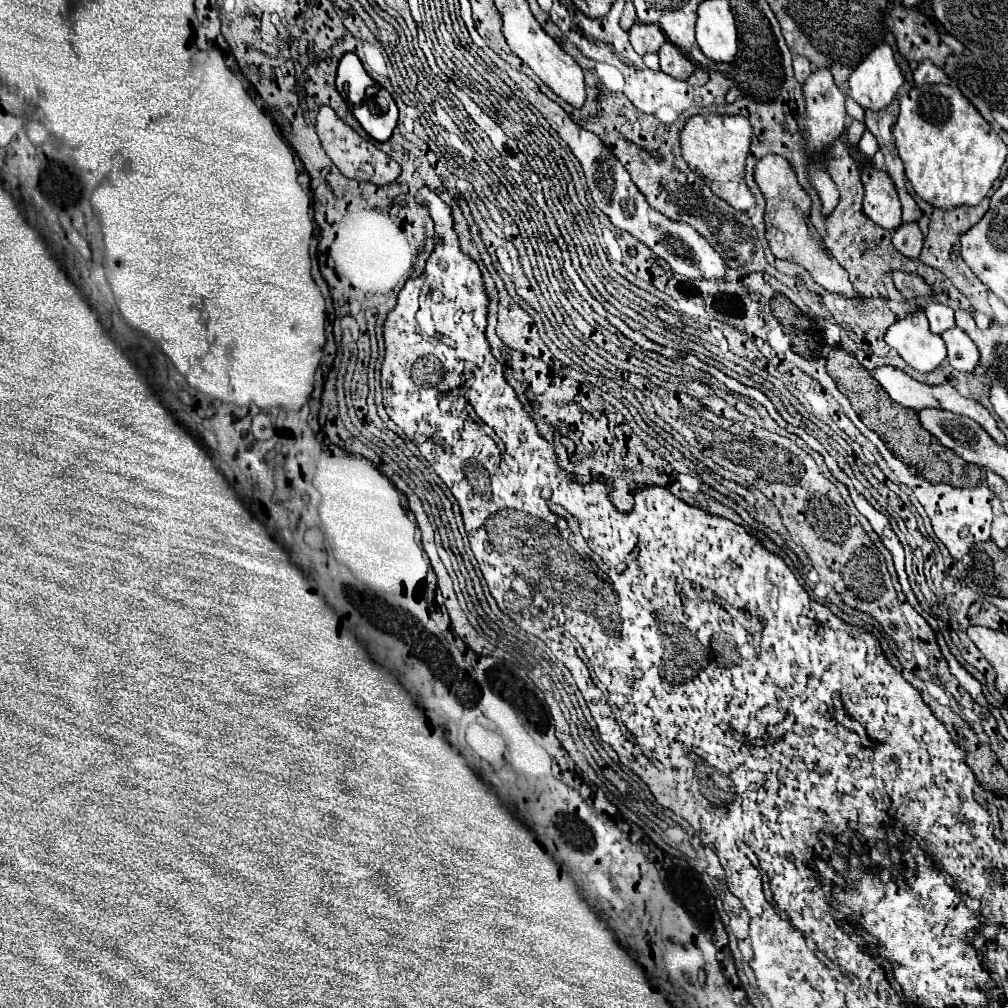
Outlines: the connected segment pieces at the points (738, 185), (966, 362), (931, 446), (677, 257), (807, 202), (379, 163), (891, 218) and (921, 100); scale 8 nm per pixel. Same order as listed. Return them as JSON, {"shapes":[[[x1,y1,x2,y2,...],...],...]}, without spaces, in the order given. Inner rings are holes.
{"shapes":[[[693,115,683,123,683,129,679,133,681,141,681,153,687,161,689,169,699,175,705,183,709,183,711,191,727,201,733,209,747,211,755,207,755,197,747,189,743,175,745,175,745,157,749,153,751,143,751,123,745,117,737,115]],[[959,327,943,331,941,337,947,345,949,363,959,371,967,371,967,373,973,371,979,361,979,351,971,341,971,337,967,337,967,333,963,333]],[[831,349,827,357,827,373,835,381,837,389,851,401,855,413,859,419,877,435,881,435,883,443,891,453,895,453,897,459,901,459,907,467,915,469,921,477,925,477,931,483,947,483,955,487,975,487,979,481,983,481,983,471,979,465,963,461,959,455,943,447,931,433,927,433,917,417,917,411,907,409,903,405,895,405,883,393,883,389,877,385,873,377,869,377,869,371,847,351,843,349]],[[565,117,561,123,553,123,551,129,559,133,559,137,569,145,573,155,579,159,587,179,587,189,591,191,595,205,611,219,611,223,617,229,631,233,635,239,647,245,657,257,667,261,669,267,679,275,685,275,689,279,719,279,725,275,725,261,719,257,719,253,687,223,673,223,665,215,649,207,641,191,627,175,625,167,601,143,597,135,585,131,569,117]],[[767,155,755,163,753,177,765,197,765,239,769,243,771,253,779,259,805,267,809,275,813,277,813,281,819,283,823,289,831,293,847,295,847,297,857,297,857,291,853,289,845,269,837,261,829,261,829,255,825,253,825,249,817,243,813,235,809,235,811,199,799,187,793,167,779,155]],[[319,107,317,111,317,123,315,123,319,141,325,149,325,153,329,155,329,159,337,165,337,169,349,177,349,179,357,179,357,181,371,181,375,185,389,185,393,183,399,175,401,175,401,167,397,161,393,161,387,153,383,153,381,149,377,149,373,143,361,139,347,123,343,123,329,107]],[[871,163,861,165,861,177,865,185,863,211,879,227,895,231,903,223,903,219,901,219,901,203,891,177,885,171,873,169]],[[921,85,899,97,899,109,893,137,915,193,939,209,977,205,985,199,1005,163,1007,147,967,97,957,87]]]}

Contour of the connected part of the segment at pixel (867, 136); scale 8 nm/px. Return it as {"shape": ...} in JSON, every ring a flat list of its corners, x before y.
{"shape":[[865,129,863,137,861,137,861,141,859,141,859,153,865,155,865,157,873,157,877,151,879,151,879,145,877,145,875,135,873,135,869,129]]}

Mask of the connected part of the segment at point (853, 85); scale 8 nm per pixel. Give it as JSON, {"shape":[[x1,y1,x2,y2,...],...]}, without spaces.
{"shape":[[887,43,875,47,851,73,847,95,863,109,881,111,899,93,905,77]]}

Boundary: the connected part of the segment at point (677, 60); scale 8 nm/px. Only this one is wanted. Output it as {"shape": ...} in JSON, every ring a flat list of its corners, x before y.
{"shape":[[665,41,659,51,659,65,661,71,675,77,675,79,687,79,693,73,693,63,687,59,687,55,683,55,675,45,671,45,669,41]]}

